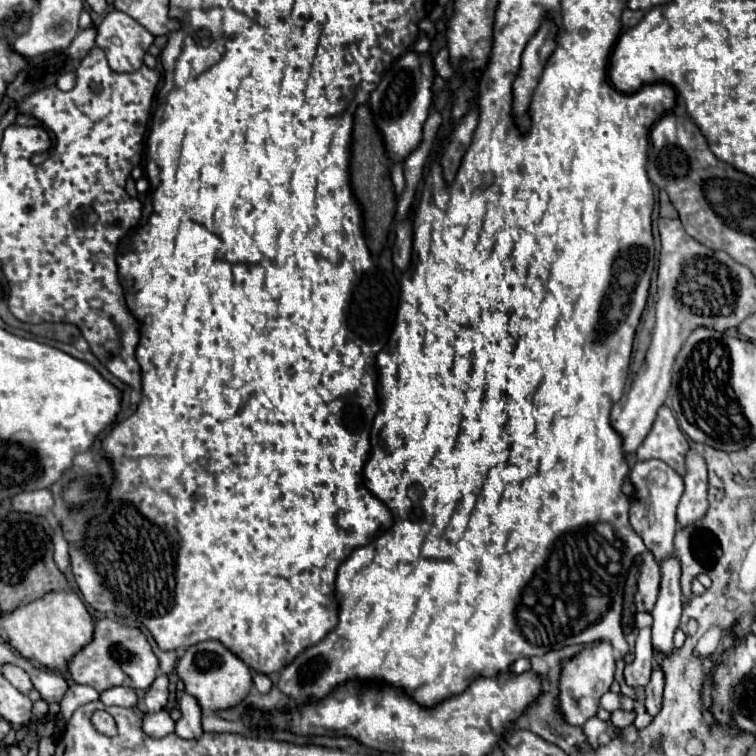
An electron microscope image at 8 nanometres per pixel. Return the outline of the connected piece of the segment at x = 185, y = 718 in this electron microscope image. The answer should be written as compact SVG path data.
M183 693L183 695L185 695L185 713L177 721L175 733L179 737L183 737L183 739L195 739L195 737L203 735L203 729L201 729L201 709L199 709L195 697L191 697L189 693Z

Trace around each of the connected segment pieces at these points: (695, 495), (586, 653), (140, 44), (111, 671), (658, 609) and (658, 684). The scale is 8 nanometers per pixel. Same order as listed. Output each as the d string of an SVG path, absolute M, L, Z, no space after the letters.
M691 449L687 453L687 475L685 475L685 493L677 507L677 521L681 527L695 523L707 513L707 465L703 457Z
M601 641L591 649L583 649L579 655L575 655L569 663L563 665L559 701L561 701L561 713L567 723L583 725L597 713L601 695L605 695L613 683L613 671L615 671L615 657L613 657L613 647L607 641Z
M109 11L97 25L95 45L105 51L109 67L117 73L137 71L151 43L153 35L123 11Z
M103 617L95 623L93 631L93 641L87 643L79 653L75 653L69 661L69 673L75 683L91 685L99 693L117 685L131 687L135 691L145 691L151 687L151 683L157 677L159 661L151 651L151 645L147 637L135 629L135 627L125 627L117 621L111 621L109 617Z
M675 555L661 563L661 591L659 599L653 609L653 649L663 655L671 655L675 651L673 647L673 635L681 621L681 565L675 559Z
M659 667L653 669L651 681L645 687L645 707L651 715L657 715L661 711L661 701L663 701L663 673Z

